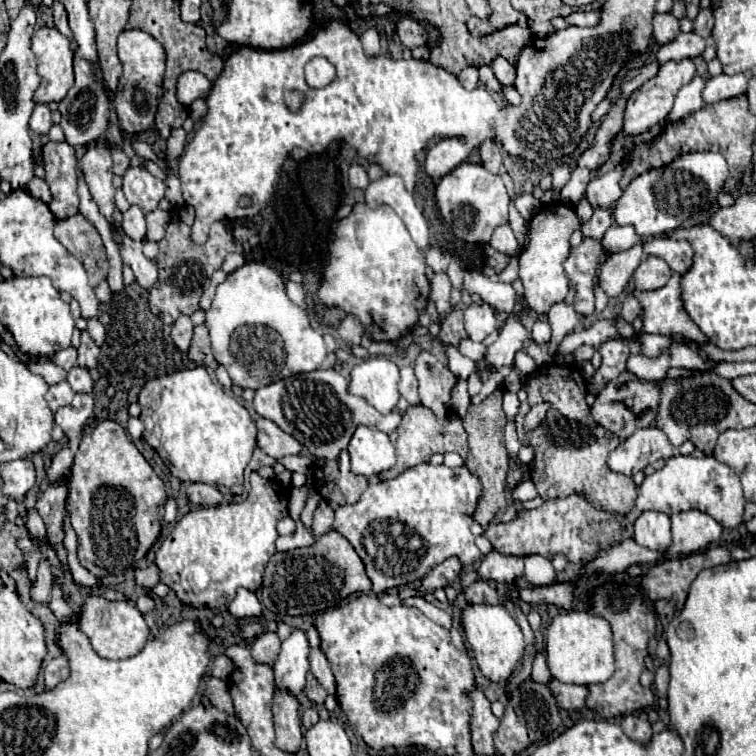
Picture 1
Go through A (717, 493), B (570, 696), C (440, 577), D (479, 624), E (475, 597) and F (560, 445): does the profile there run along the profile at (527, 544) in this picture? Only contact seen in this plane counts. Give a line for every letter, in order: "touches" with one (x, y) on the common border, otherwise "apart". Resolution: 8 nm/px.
A: touches (628, 519)
B: apart
C: apart
D: apart
E: apart
F: touches (589, 502)

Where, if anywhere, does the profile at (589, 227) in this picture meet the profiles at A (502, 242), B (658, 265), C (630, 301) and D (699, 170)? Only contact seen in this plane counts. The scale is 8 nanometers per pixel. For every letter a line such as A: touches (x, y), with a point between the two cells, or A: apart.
A: apart
B: apart
C: apart
D: touches (613, 217)

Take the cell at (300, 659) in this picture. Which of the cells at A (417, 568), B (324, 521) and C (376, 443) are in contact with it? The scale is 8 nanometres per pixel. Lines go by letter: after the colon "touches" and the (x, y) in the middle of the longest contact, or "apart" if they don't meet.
A: apart
B: apart
C: apart

